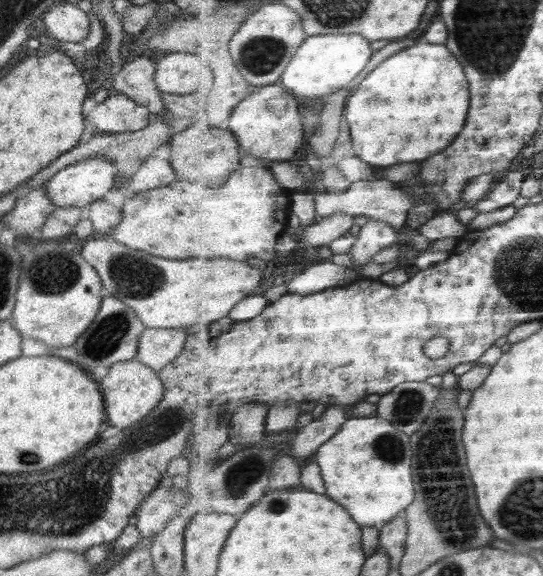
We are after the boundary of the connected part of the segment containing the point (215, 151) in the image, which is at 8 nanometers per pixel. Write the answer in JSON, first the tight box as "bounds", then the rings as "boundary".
{"bounds":[162,121,241,187],"boundary":[[[204,121],[182,123],[162,152],[179,180],[211,183],[221,187],[241,165],[241,145],[238,135],[225,126],[213,126]]]}

